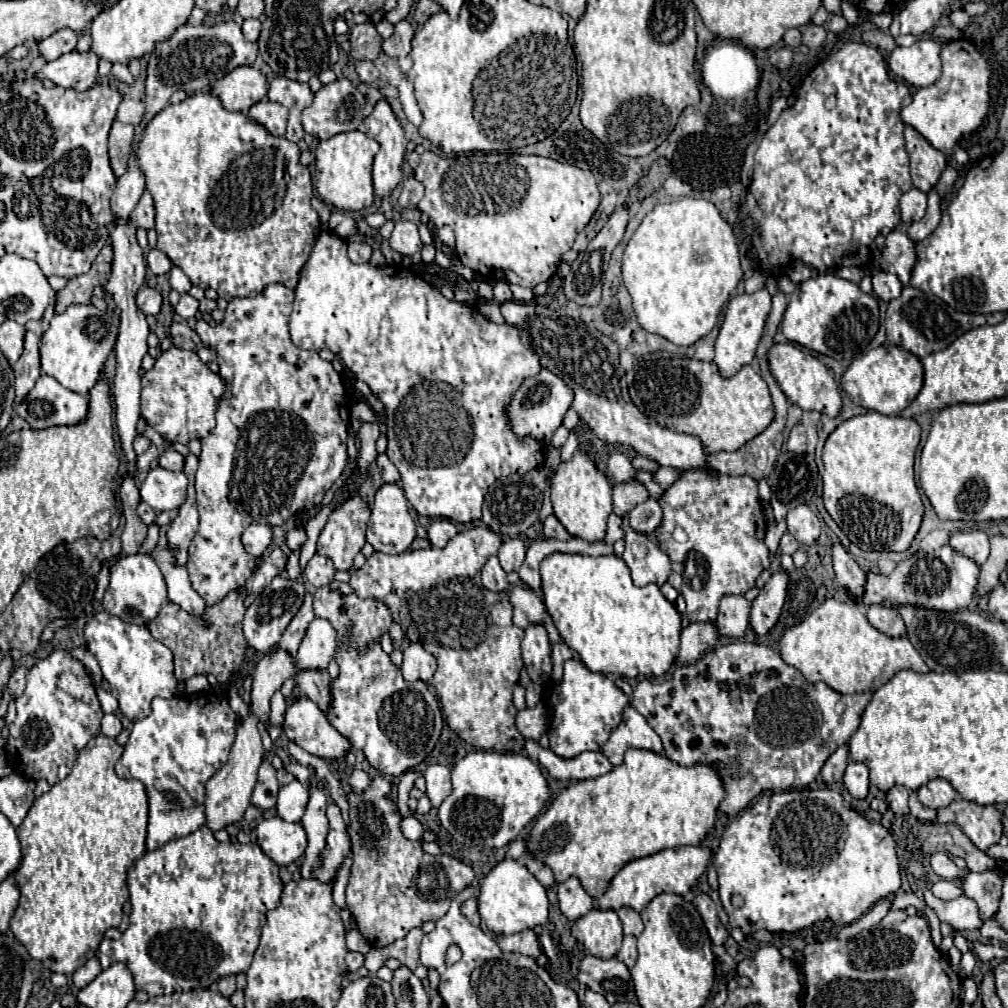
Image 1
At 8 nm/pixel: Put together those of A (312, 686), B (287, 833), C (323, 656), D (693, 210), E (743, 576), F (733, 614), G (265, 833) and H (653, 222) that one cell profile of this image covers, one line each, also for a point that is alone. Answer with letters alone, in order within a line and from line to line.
A
B G
C
D H
E
F

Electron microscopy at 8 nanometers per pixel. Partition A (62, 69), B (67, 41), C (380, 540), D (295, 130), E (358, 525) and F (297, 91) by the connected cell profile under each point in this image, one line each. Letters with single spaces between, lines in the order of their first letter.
A
B
C
D F
E

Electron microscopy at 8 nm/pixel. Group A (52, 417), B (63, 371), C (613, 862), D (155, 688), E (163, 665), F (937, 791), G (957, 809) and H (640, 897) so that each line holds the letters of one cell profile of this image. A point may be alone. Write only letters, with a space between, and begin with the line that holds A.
A
B
C
D E
F
G
H

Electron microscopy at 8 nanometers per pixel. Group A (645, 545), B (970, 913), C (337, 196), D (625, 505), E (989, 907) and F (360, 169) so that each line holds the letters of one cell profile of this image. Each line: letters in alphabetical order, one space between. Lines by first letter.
A
B
C F
D
E

